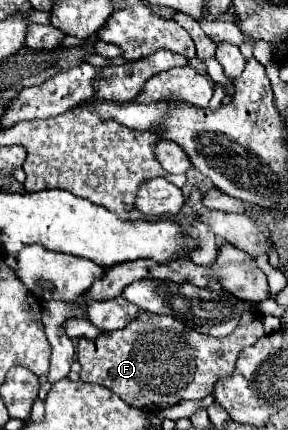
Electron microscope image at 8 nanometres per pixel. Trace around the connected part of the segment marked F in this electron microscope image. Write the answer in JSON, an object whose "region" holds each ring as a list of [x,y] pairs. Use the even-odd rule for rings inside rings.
{"region":[[[142,311],[126,329],[104,333],[104,337],[94,341],[80,339],[80,379],[108,387],[138,409],[164,409],[184,399],[200,401],[212,393],[220,377],[234,371],[234,361],[242,347],[252,345],[262,335],[264,323],[254,311],[244,311],[236,331],[222,339],[184,329],[184,323],[174,317]]]}

